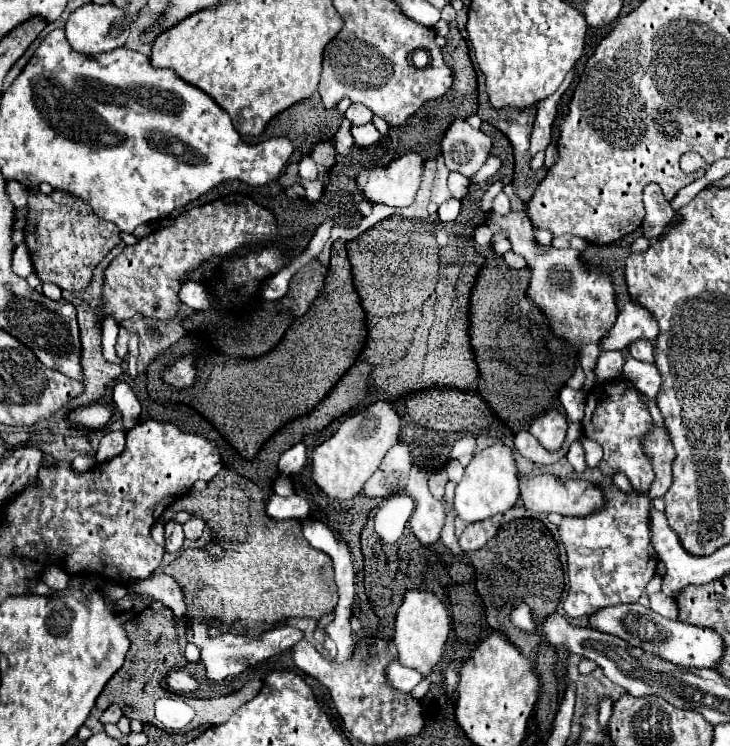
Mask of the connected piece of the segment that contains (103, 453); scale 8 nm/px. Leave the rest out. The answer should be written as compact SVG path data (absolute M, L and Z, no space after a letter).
M108 432L98 446L96 462L108 462L114 456L122 454L124 444L126 444L126 432Z

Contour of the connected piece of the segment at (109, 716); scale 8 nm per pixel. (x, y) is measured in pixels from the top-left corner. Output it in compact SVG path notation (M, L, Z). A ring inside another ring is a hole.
M112 704L100 717L101 724L116 724L122 717L123 711L117 704Z

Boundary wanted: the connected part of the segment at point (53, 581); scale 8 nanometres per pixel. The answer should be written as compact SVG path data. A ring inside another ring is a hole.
M56 566L48 568L46 574L42 576L42 580L52 588L52 590L64 590L66 584L68 584L68 574Z

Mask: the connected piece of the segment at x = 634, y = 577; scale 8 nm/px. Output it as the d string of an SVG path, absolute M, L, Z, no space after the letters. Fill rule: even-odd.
M600 484L606 504L590 516L564 516L558 538L566 548L570 592L564 600L568 616L592 616L600 608L632 604L642 596L648 580L656 574L658 556L650 544L650 500L646 494L626 494L614 484Z

